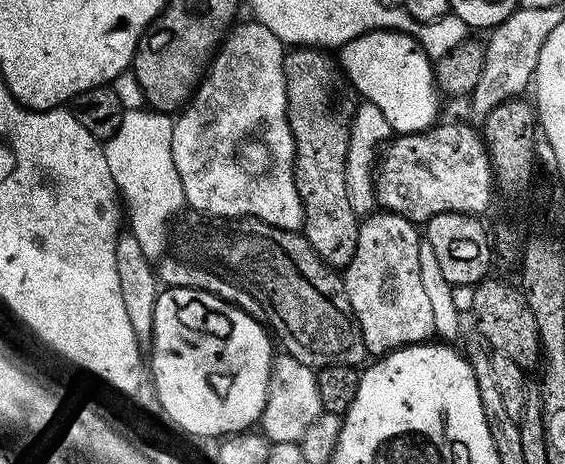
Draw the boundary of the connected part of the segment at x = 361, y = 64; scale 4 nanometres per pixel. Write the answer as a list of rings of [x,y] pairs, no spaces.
[[[370,30],[345,43],[337,58],[356,95],[381,108],[396,135],[418,134],[436,125],[441,95],[435,84],[433,62],[408,34]]]

